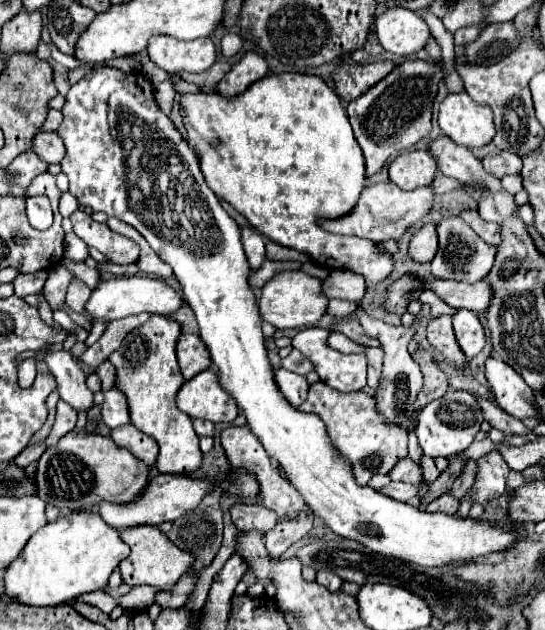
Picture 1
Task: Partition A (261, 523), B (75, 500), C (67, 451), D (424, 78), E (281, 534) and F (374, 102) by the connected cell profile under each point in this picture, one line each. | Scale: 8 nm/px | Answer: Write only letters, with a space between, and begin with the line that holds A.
A
B C
D F
E

